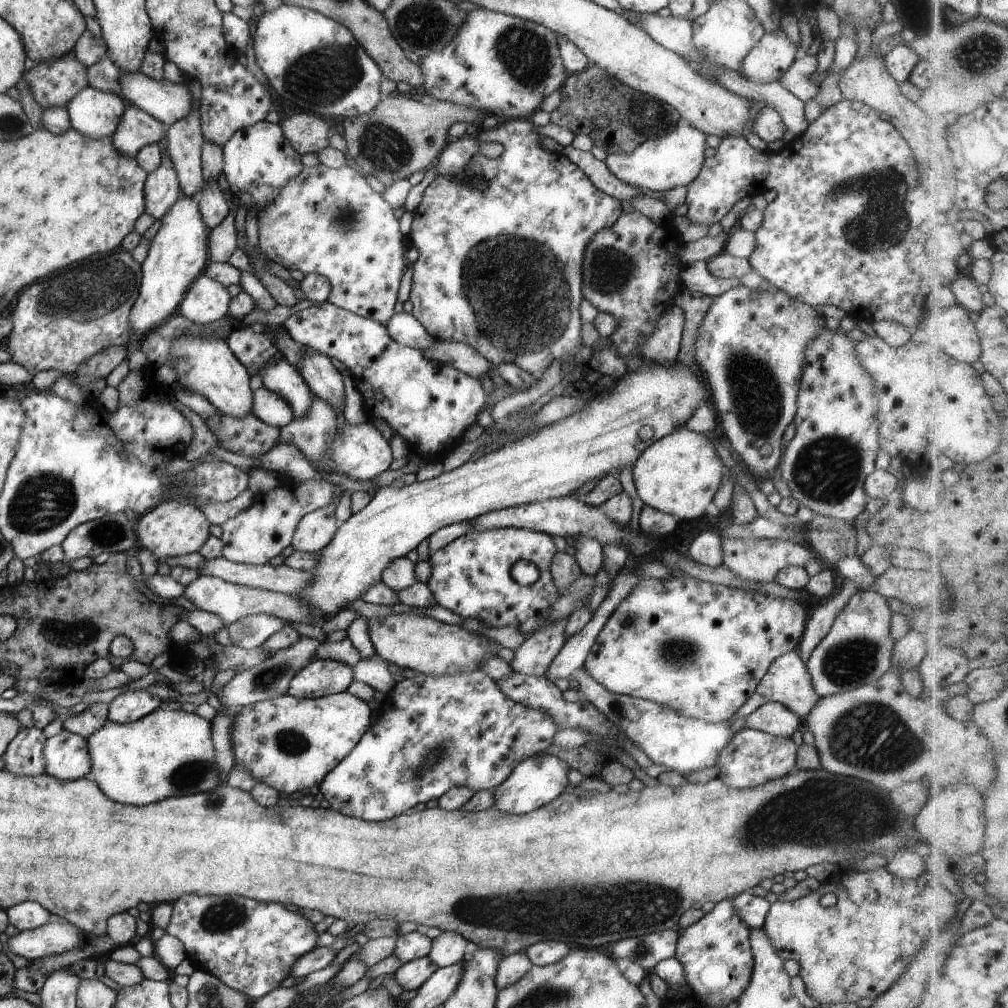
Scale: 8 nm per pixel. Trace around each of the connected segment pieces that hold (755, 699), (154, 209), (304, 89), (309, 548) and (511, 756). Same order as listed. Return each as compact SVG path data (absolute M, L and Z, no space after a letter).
M790 650L778 656L769 666L767 672L757 683L753 694L725 721L731 725L737 718L746 717L752 710L766 702L776 702L786 706L793 714L799 718L805 718L806 714L818 701L818 696L812 687L812 678L809 668L799 659L797 650Z
M166 146L163 156L160 157L159 166L146 176L143 192L144 212L155 219L160 219L180 196L176 170Z
M281 3L277 8L265 11L255 24L252 45L255 62L265 74L270 89L283 100L291 102L296 111L320 117L345 118L365 114L381 100L379 82L383 76L376 62L353 38L348 28L314 10Z
M333 485L330 501L298 520L290 542L295 551L317 553L333 538L339 525L339 521L333 515L339 500L339 490L338 485Z
M477 669L470 673L457 673L446 675L424 675L417 672L410 679L403 679L395 683L393 688L385 694L384 701L378 706L378 716L375 725L369 727L357 744L337 763L318 784L318 790L327 800L330 809L341 812L345 816L355 816L361 820L389 820L398 814L405 813L405 810L415 806L415 804L426 803L428 800L438 799L448 788L456 786L466 786L475 791L481 789L492 789L500 782L503 782L508 774L517 766L518 762L529 758L535 753L539 753L545 747L551 745L551 740L558 726L552 718L540 710L535 710L522 704L509 700L488 675Z

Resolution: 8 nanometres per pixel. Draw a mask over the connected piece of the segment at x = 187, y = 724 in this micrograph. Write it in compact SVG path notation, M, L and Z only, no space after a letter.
M155 709L135 722L117 724L109 720L87 738L90 769L84 776L94 782L105 796L121 804L149 804L161 798L180 797L211 790L218 784L214 763L211 723L195 713Z

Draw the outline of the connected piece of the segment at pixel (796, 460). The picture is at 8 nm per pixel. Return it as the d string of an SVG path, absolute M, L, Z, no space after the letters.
M836 327L833 330L823 328L808 342L805 347L804 359L801 363L800 381L796 396L796 411L794 414L795 433L789 441L789 444L782 449L780 464L777 472L785 480L790 496L793 497L799 505L806 506L811 509L813 513L829 517L835 520L853 521L857 514L864 510L867 504L868 496L864 491L865 477L874 469L874 458L878 451L878 422L876 419L877 401L874 397L874 386L870 380L870 376L866 370L858 363L857 357L854 357L854 346L856 344L851 342L845 335L845 331L841 327Z

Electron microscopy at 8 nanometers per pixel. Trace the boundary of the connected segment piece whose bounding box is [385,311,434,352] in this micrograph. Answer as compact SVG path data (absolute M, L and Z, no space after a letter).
M393 313L386 321L386 329L389 336L403 346L417 349L423 352L428 349L434 338L427 334L427 331L411 313Z

